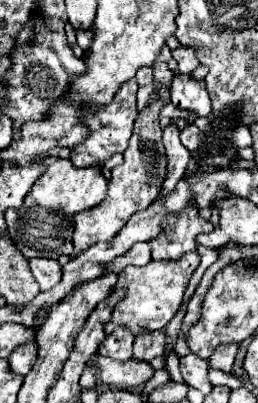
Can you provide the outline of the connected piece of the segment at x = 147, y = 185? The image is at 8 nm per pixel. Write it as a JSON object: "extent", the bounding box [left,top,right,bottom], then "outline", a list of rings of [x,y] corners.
{"extent":[72,96,168,258],"outline":[[[154,96],[152,104],[140,110],[134,122],[134,134],[130,138],[130,146],[124,152],[124,164],[112,168],[112,178],[108,180],[108,194],[106,198],[94,206],[92,210],[78,212],[74,216],[74,254],[72,258],[80,256],[86,248],[96,242],[110,242],[114,236],[126,226],[130,216],[136,210],[146,210],[158,196],[164,184],[164,176],[168,172],[166,164],[166,150],[162,144],[162,128],[158,126],[158,114],[162,110],[162,102]]]}

